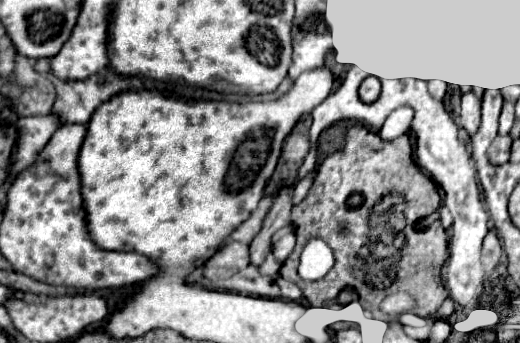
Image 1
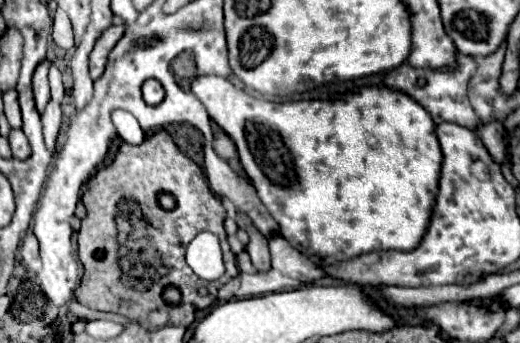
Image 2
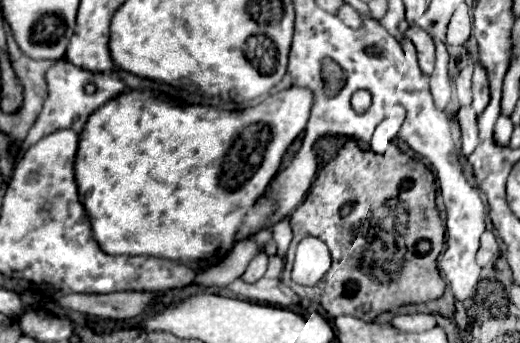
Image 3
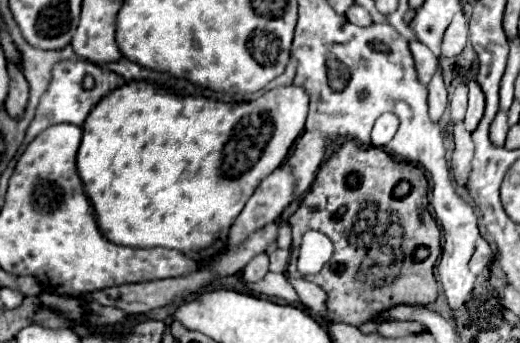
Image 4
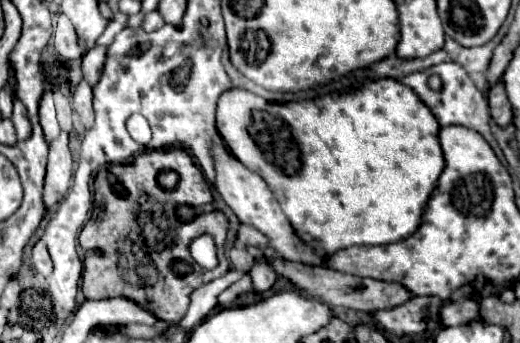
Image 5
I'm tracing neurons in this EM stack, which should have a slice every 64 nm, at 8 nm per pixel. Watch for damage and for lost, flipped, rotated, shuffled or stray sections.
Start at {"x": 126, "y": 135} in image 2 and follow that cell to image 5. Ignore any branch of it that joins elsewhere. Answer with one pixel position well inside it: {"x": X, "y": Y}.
{"x": 138, "y": 130}

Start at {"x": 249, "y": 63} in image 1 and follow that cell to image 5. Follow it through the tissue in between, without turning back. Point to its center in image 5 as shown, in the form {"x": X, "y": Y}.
{"x": 321, "y": 19}

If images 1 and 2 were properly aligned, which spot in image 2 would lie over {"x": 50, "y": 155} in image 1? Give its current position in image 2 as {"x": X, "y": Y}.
{"x": 469, "y": 155}

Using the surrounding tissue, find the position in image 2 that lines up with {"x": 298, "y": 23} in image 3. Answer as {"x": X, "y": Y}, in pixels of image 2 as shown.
{"x": 218, "y": 16}

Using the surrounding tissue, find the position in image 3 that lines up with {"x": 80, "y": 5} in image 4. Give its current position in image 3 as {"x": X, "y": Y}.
{"x": 77, "y": 12}

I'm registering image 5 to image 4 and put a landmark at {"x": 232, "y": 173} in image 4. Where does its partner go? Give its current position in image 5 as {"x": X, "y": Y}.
{"x": 287, "y": 173}

